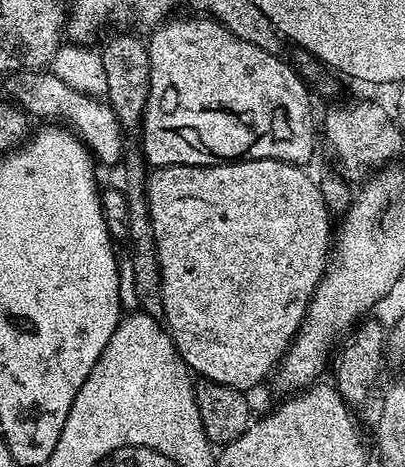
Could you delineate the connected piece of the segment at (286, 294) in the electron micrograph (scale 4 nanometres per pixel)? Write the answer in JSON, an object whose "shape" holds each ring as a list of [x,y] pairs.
{"shape":[[[236,160],[215,162],[201,168],[191,164],[170,164],[166,168],[154,168],[149,173],[146,197],[162,271],[164,324],[186,367],[203,380],[243,390],[256,387],[269,372],[271,375],[275,371],[278,361],[285,356],[286,349],[290,347],[294,335],[298,332],[302,319],[306,317],[316,286],[322,281],[328,253],[332,248],[332,215],[321,197],[317,179],[310,177],[306,171],[305,167],[279,160]]]}

